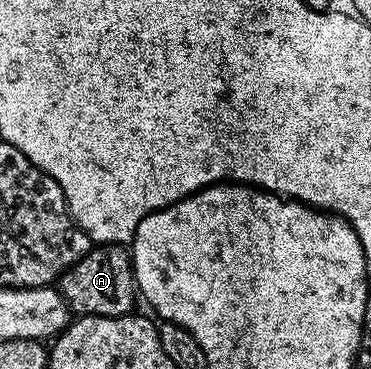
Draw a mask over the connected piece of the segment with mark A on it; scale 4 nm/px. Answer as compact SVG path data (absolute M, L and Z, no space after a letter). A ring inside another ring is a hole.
M96 245L58 280L60 295L77 316L101 315L118 317L129 314L138 303L136 275L132 271L132 256L120 245Z

